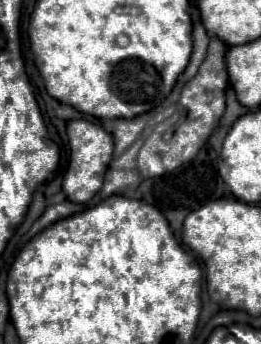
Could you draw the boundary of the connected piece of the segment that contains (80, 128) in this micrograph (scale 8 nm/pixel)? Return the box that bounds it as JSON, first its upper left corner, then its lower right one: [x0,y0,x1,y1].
[63,119,113,203]

